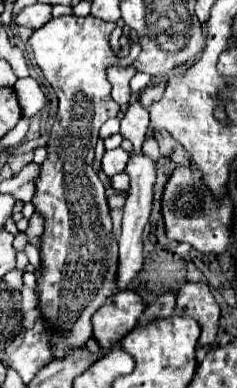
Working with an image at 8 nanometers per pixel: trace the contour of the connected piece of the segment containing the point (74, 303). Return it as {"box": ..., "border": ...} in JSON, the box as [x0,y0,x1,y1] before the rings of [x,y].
{"box":[30,16,124,356],"border":[[[58,16],[52,18],[44,28],[38,28],[32,38],[30,46],[40,66],[44,78],[50,82],[58,96],[58,116],[46,144],[48,158],[42,164],[40,176],[36,180],[36,194],[32,198],[36,210],[44,216],[46,228],[42,234],[42,280],[40,284],[40,308],[42,314],[50,320],[56,334],[52,338],[54,356],[64,356],[68,348],[80,348],[92,336],[92,316],[94,312],[106,302],[108,296],[116,292],[112,288],[112,280],[116,276],[118,264],[118,242],[112,236],[112,222],[110,210],[104,196],[104,184],[100,182],[98,174],[92,170],[94,148],[98,142],[98,130],[108,120],[120,112],[120,106],[110,96],[110,82],[106,80],[108,66],[122,66],[124,60],[118,58],[110,48],[110,32],[116,28],[112,22],[104,22],[94,16]]]}

